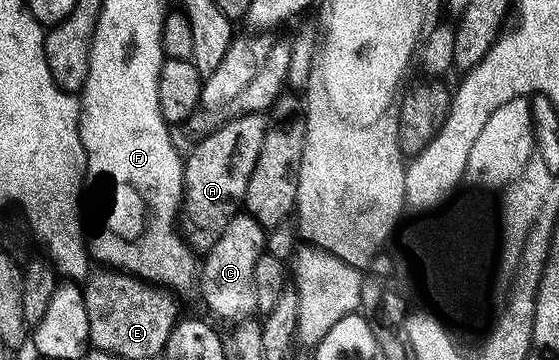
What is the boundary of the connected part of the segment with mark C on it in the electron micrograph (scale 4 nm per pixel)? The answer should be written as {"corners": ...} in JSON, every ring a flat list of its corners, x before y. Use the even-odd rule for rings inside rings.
{"corners":[[249,213,235,214,225,227,225,232,221,232,221,240,206,251,204,258,207,259,199,274,199,294,217,317,224,318,229,324,236,324,256,313,253,268,257,268,257,260,264,253,265,227]]}

